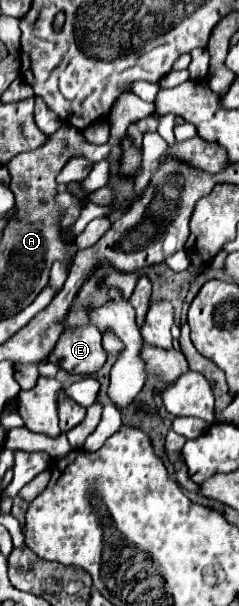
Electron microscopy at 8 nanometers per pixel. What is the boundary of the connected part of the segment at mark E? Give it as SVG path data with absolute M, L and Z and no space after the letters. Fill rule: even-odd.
M96 326L66 328L50 354L60 366L72 374L94 374L106 362L108 352L102 346L102 332Z

